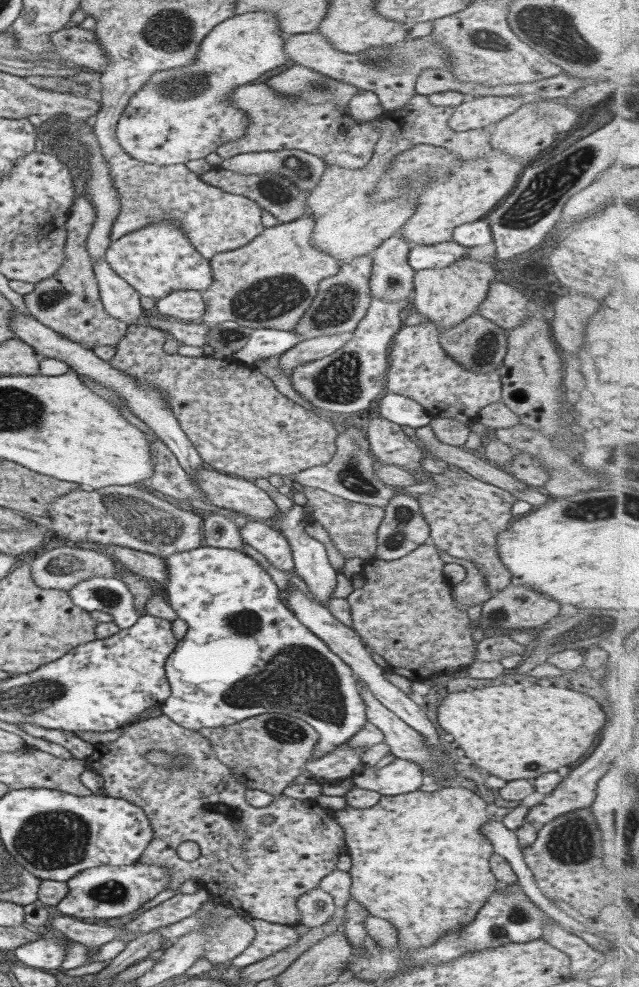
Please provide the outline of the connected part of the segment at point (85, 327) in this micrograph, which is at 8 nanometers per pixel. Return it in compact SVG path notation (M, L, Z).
M77 196L65 223L66 239L59 271L53 277L37 282L30 294L22 296L26 313L32 318L71 342L83 344L87 349L117 346L127 328L121 321L107 315L100 301L86 248L87 234L93 226L94 218L92 204L84 196Z

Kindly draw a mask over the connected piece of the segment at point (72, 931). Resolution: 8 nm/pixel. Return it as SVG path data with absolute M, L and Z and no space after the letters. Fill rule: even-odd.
M59 915L49 918L49 926L60 931L67 939L79 942L88 948L88 957L97 951L97 948L112 939L127 942L133 940L135 935L128 935L125 928L115 926L92 924L82 922L71 916Z

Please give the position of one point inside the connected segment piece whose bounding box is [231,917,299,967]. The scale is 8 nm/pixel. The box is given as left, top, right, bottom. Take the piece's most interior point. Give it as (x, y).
(269, 938)

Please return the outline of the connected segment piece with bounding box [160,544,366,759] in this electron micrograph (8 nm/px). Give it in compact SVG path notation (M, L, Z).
M204 544L182 553L170 554L163 558L162 561L167 573L166 582L162 587L166 602L169 603L171 610L175 611L177 618L187 624L184 636L177 641L172 653L168 655L164 662L164 673L170 693L160 706L163 715L170 718L179 727L197 732L205 727L214 729L215 727L235 725L245 718L251 718L266 712L289 715L301 719L318 733L318 741L314 745L311 755L313 759L329 753L335 746L345 743L361 730L361 727L366 722L364 704L352 670L333 651L330 651L320 638L317 638L315 634L295 618L292 611L280 599L277 585L273 582L273 579L257 561L240 550L220 549L205 546Z

